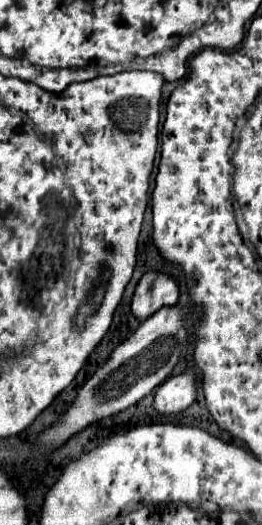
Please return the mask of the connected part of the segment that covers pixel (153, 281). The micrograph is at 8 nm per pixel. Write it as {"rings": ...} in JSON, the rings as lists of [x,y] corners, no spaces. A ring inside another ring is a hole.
{"rings":[[[146,273],[132,299],[132,315],[140,321],[148,319],[162,307],[172,307],[178,301],[178,285],[166,273]]]}

